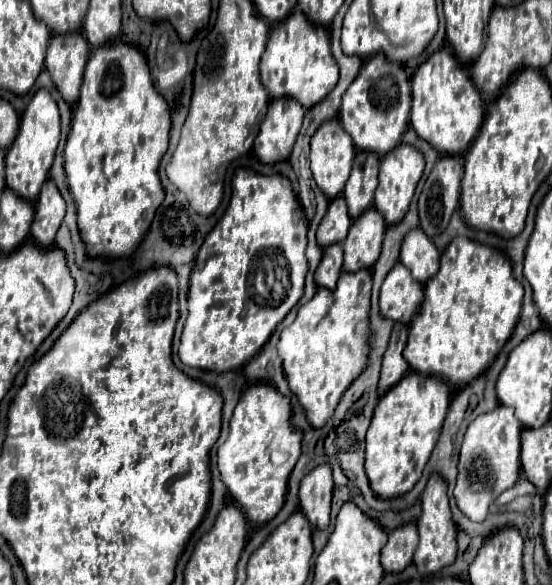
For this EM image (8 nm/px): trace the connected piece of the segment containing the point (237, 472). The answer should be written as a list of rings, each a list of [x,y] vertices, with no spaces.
[[[271,384],[249,386],[233,410],[229,422],[229,436],[219,446],[219,472],[223,484],[237,500],[247,518],[255,524],[265,524],[281,510],[287,480],[301,454],[301,430],[291,424],[291,402],[279,394]]]

